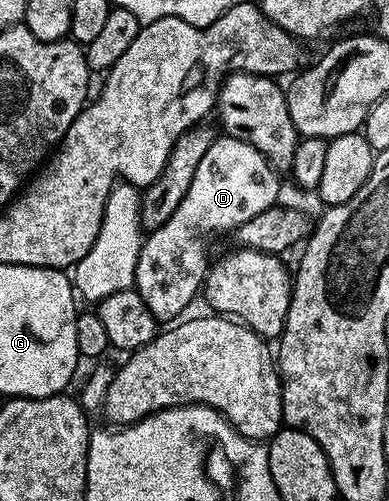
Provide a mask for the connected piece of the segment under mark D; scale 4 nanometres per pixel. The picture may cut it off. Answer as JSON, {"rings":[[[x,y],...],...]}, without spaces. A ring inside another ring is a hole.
{"rings":[[[221,134],[210,145],[210,149],[206,149],[206,154],[202,156],[202,161],[198,161],[198,169],[194,169],[194,181],[190,181],[190,189],[186,189],[186,197],[182,197],[182,205],[178,205],[178,209],[174,209],[174,213],[170,217],[170,221],[166,221],[166,225],[162,225],[158,229],[147,232],[146,238],[141,242],[140,252],[138,253],[138,265],[136,266],[136,281],[134,284],[134,290],[140,294],[142,301],[146,301],[146,309],[150,309],[150,313],[154,313],[154,317],[158,321],[164,321],[164,319],[172,319],[168,321],[176,321],[185,314],[184,310],[192,303],[192,298],[201,294],[204,286],[204,276],[210,266],[210,258],[204,252],[204,239],[203,235],[207,231],[228,231],[228,233],[235,232],[237,227],[243,225],[244,222],[250,221],[252,217],[258,216],[264,210],[268,210],[271,207],[277,206],[278,200],[276,199],[280,195],[280,179],[275,167],[268,162],[262,153],[258,153],[258,149],[254,149],[254,145],[250,145],[246,141],[238,141],[234,137]]]}

